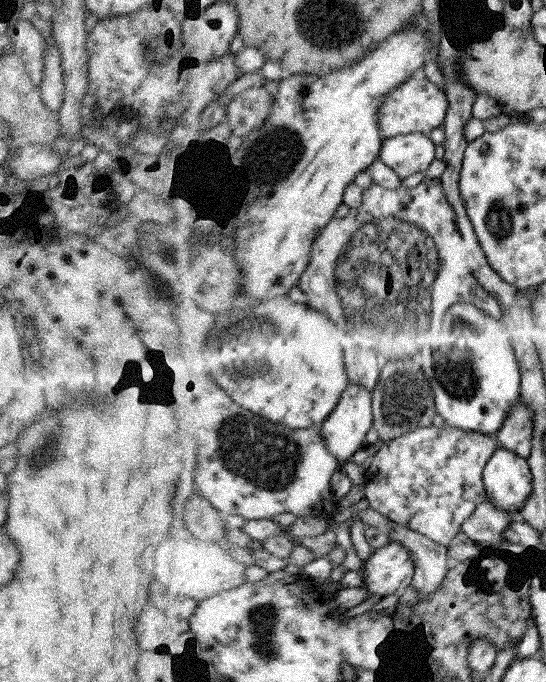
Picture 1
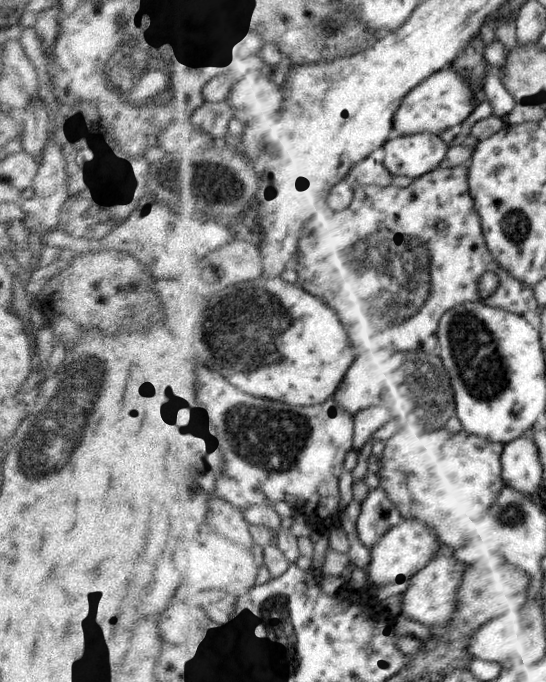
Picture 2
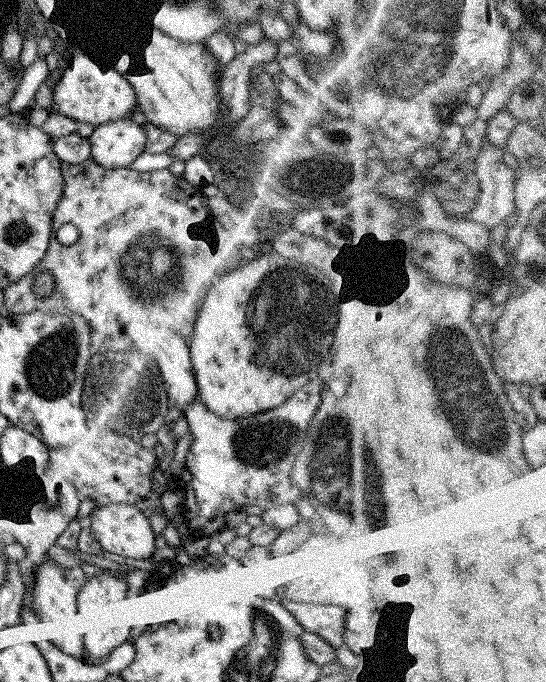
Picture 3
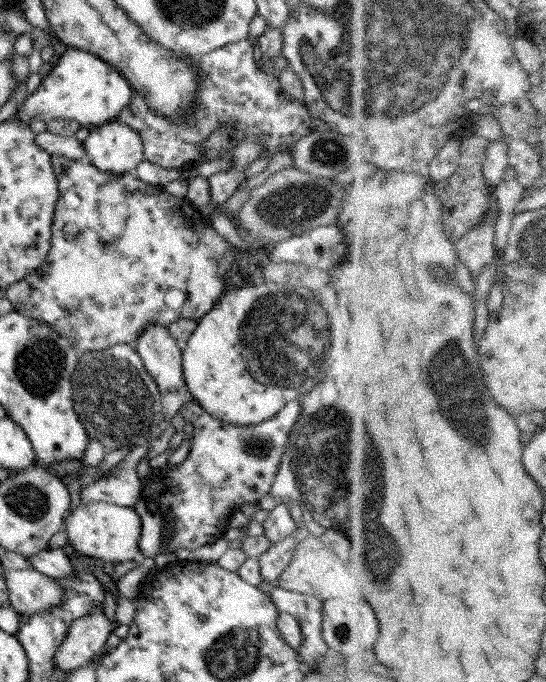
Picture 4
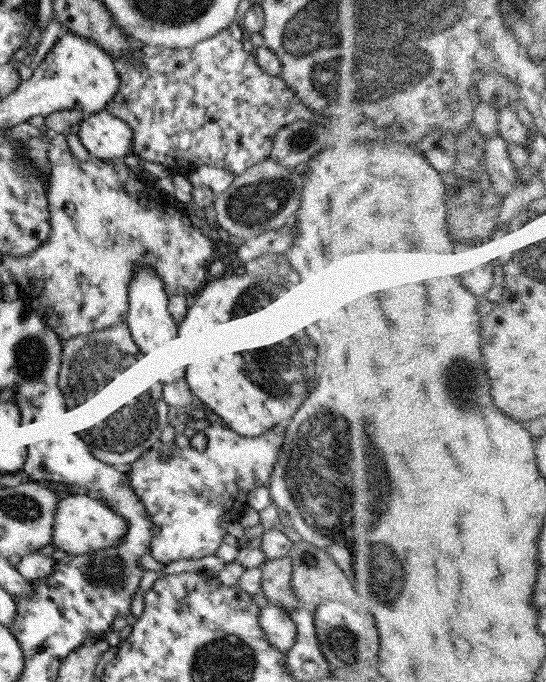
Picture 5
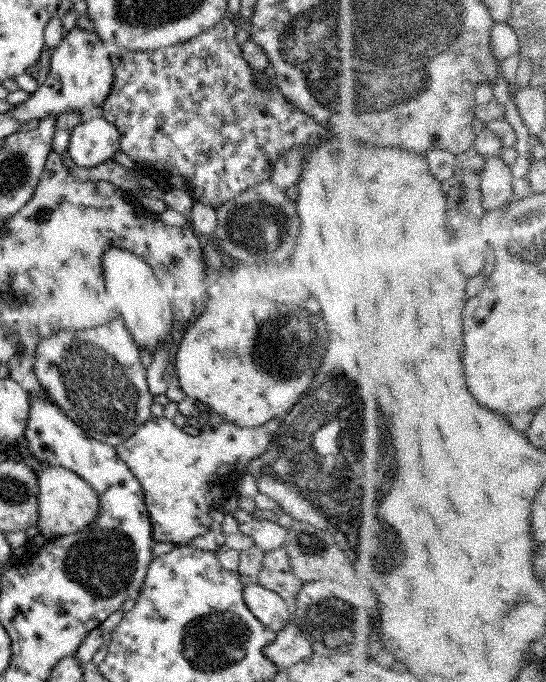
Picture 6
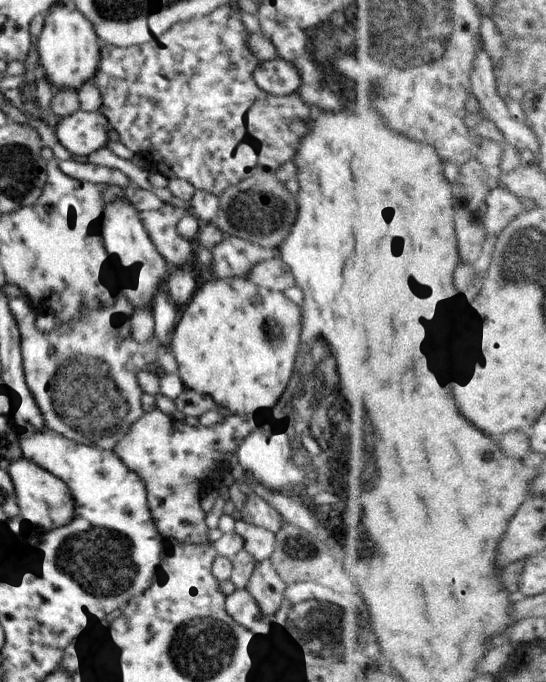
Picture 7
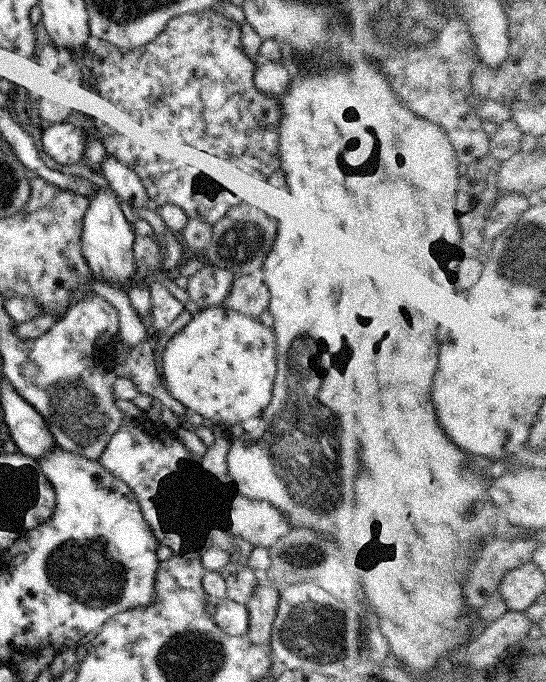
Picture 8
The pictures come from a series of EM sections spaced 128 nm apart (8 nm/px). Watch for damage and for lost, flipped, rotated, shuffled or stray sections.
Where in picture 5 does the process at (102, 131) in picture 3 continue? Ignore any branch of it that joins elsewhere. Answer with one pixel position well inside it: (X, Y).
(106, 137)

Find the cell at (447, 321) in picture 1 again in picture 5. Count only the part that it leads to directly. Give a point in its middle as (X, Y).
(82, 599)

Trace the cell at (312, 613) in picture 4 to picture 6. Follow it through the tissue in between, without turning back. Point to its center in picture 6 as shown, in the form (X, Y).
(291, 646)

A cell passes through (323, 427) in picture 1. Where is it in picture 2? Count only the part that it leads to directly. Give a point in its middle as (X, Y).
(360, 388)

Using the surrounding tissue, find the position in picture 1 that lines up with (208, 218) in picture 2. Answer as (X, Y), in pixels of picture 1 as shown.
(204, 236)

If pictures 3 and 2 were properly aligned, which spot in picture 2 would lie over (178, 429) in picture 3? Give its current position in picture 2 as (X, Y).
(370, 415)

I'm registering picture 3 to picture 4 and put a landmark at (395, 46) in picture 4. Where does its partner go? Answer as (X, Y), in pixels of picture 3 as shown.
(392, 33)

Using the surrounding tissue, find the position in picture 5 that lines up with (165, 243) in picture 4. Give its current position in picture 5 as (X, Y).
(162, 235)

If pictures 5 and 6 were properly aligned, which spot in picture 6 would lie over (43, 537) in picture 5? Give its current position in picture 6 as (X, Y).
(43, 525)

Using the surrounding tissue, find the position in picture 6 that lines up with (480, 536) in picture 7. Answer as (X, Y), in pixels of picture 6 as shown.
(493, 530)

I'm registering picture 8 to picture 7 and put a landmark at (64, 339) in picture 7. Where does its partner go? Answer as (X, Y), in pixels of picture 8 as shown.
(57, 351)

